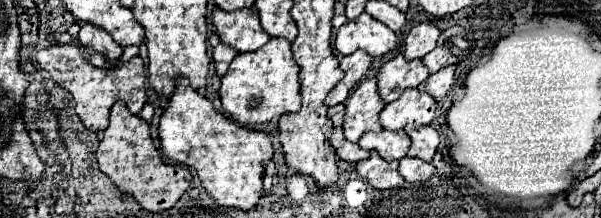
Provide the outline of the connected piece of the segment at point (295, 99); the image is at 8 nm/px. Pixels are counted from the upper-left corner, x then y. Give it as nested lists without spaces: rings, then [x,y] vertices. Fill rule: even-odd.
[[[270,38],[260,50],[238,54],[222,78],[220,100],[224,110],[240,124],[270,122],[274,116],[296,112],[302,106],[300,98],[300,66],[296,64],[290,42]]]

